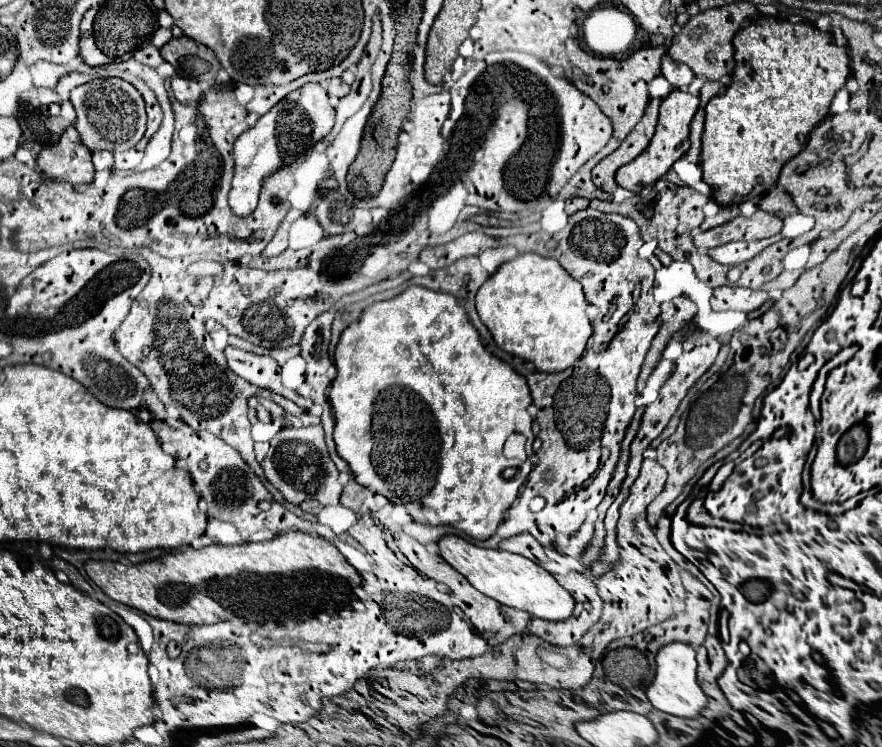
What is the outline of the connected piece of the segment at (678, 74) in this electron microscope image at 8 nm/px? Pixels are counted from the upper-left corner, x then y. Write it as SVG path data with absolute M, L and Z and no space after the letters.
M662 60L662 74L674 88L688 86L696 78L696 74L686 64L670 64L668 60Z

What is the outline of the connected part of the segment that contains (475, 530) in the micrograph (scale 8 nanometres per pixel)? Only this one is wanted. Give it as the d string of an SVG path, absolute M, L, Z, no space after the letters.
M410 286L402 294L398 294L396 298L368 306L362 312L362 316L342 332L334 356L336 356L336 368L338 368L338 376L336 376L336 380L332 382L332 388L330 388L330 404L332 404L334 418L336 418L334 442L336 442L336 448L338 448L338 456L348 462L356 482L360 486L368 488L374 494L386 496L394 504L406 506L408 514L420 524L426 524L426 526L450 524L454 528L466 532L474 540L488 540L490 536L494 536L498 524L504 520L504 512L512 506L512 502L518 496L520 486L524 484L524 480L528 476L528 474L516 474L510 480L504 478L502 472L506 468L510 468L510 466L520 468L522 462L520 460L508 460L502 454L502 448L504 448L504 442L510 434L522 434L528 440L528 456L532 456L534 434L532 434L532 416L528 412L528 406L532 404L532 396L530 396L530 388L528 388L524 376L520 376L504 360L486 352L486 348L480 342L476 328L468 322L464 308L458 306L458 300L450 294L434 292L434 290L428 290L428 288L422 288L422 286Z

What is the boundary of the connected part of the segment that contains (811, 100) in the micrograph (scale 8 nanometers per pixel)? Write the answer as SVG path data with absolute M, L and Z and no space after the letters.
M758 16L748 28L734 36L732 44L736 58L732 84L706 106L700 156L704 182L720 206L732 206L768 194L776 186L782 166L806 148L810 132L828 116L834 94L850 76L848 50L838 46L830 32L820 32L812 26Z

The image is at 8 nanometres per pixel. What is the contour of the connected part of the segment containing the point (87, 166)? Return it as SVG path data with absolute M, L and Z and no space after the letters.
M69 127L56 146L40 150L36 164L42 178L68 184L90 184L94 178L94 166L90 150L82 144L80 134Z

